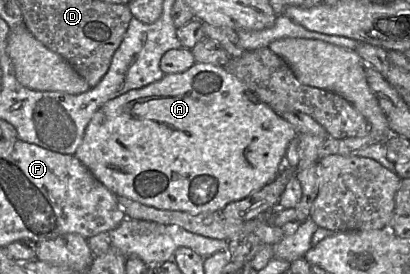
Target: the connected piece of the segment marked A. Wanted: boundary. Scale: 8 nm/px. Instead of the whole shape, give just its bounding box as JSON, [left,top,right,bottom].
[74,62,297,214]

